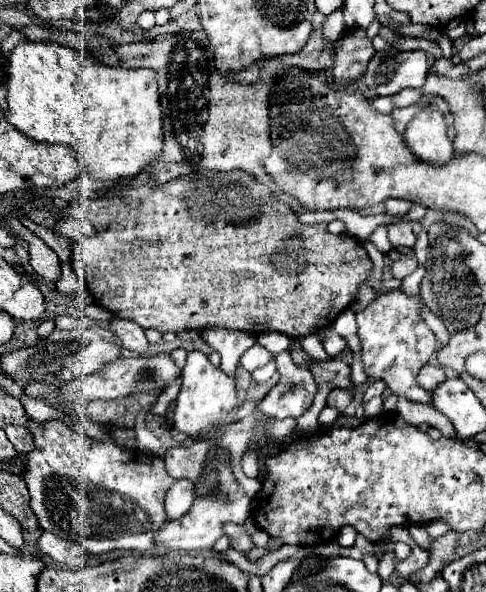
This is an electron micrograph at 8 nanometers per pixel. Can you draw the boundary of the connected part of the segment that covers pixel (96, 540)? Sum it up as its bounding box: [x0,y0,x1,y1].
[22,419,174,555]

